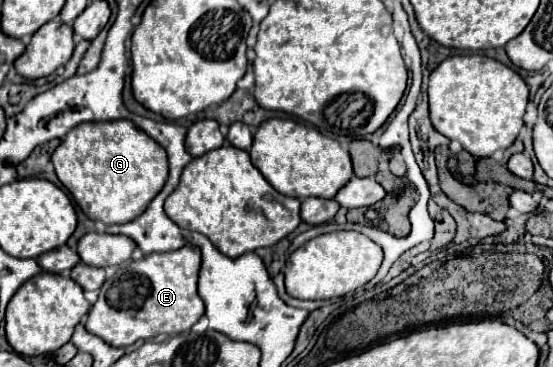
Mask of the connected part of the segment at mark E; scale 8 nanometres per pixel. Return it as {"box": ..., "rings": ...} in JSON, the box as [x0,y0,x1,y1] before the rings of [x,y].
{"box":[86,245,204,347],"rings":[[[184,245],[120,265],[100,287],[98,301],[88,313],[86,329],[112,347],[132,345],[138,339],[150,339],[162,333],[176,335],[188,331],[204,315],[204,303],[196,293],[200,261],[200,251]]]}

